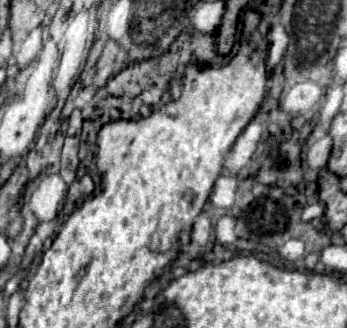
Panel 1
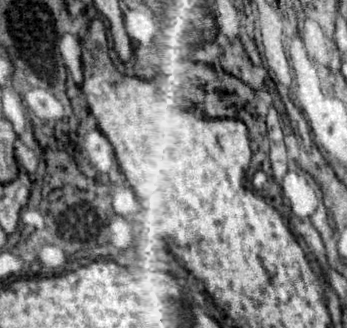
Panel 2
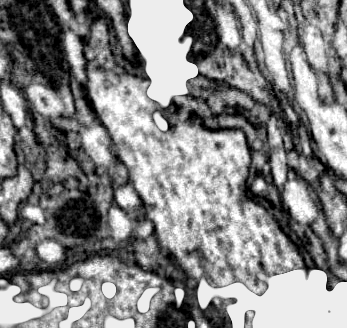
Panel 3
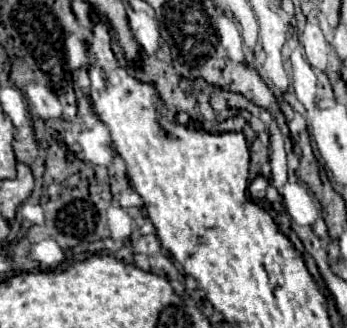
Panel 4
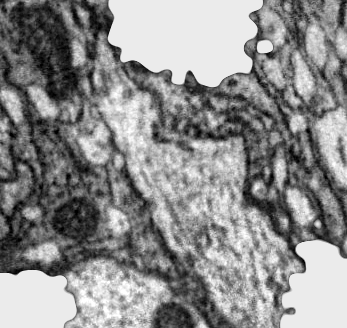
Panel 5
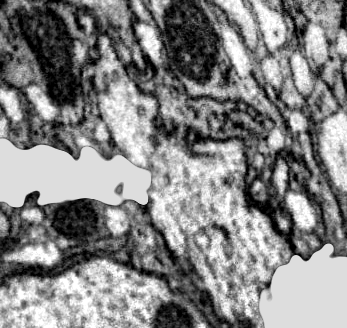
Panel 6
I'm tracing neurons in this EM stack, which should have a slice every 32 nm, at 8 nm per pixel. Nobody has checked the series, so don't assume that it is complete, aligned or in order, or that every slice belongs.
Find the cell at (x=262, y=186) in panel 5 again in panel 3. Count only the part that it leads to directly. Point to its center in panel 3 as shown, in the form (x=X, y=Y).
(x=259, y=188)

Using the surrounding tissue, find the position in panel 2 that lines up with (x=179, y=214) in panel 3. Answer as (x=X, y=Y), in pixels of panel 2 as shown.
(x=179, y=208)

